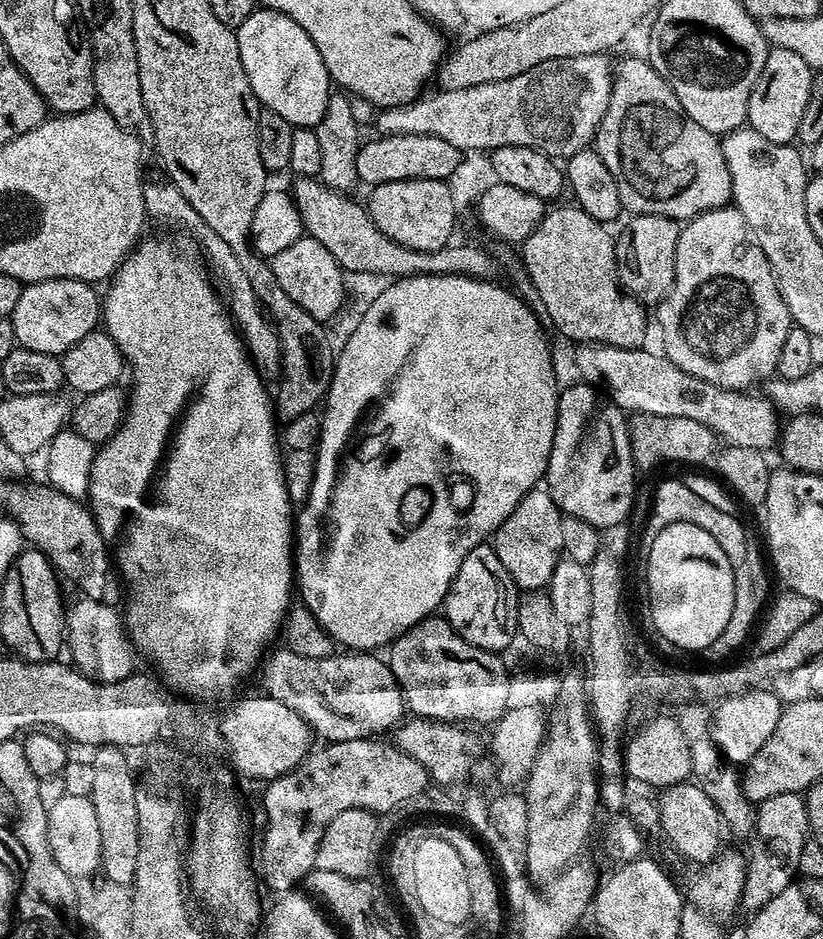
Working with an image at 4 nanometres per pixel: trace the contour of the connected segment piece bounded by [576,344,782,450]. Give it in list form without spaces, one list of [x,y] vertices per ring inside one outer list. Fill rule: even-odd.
[[[580,344],[577,349],[576,368],[580,371],[579,379],[593,388],[600,389],[609,400],[624,409],[625,413],[641,412],[662,418],[691,418],[694,422],[702,422],[702,426],[709,428],[728,446],[768,450],[771,444],[773,447],[780,439],[782,416],[767,395],[751,396],[753,393],[748,390],[719,388],[702,378],[694,378],[694,374],[686,374],[686,370],[674,366],[674,362],[670,362],[668,357],[659,351],[648,352],[647,347],[619,348],[605,344]]]

